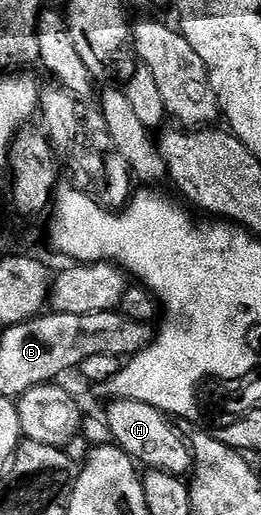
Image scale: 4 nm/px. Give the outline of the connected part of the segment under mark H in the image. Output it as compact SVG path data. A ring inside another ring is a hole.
M115 399L109 405L111 407L104 411L104 418L110 430L113 446L129 455L135 464L151 471L163 471L179 477L191 474L191 444L187 440L186 443L182 440L181 433L173 427L175 424L163 412L157 411L152 405L144 405L140 401L127 399Z

